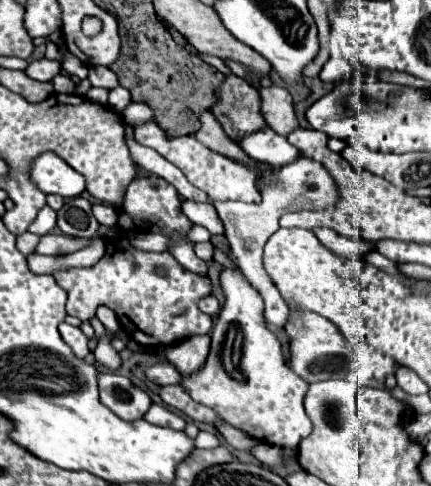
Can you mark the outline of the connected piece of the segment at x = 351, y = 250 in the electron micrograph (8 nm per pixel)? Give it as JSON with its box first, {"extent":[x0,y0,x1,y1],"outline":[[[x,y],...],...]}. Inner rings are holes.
{"extent":[312,228,374,258],"outline":[[[314,228],[312,230],[320,242],[332,250],[334,254],[338,256],[344,256],[344,258],[356,258],[356,256],[362,256],[370,250],[374,250],[374,244],[372,242],[360,242],[360,240],[354,240],[354,238],[346,238],[330,228]]]}

